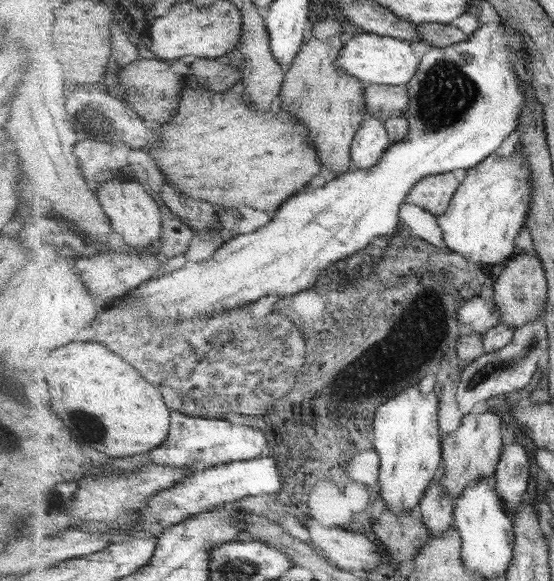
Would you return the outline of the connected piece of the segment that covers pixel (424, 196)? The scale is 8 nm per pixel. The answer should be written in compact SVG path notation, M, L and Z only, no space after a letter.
M453 173L423 177L410 190L406 196L406 202L420 206L438 217L447 212L451 199L461 183Z

